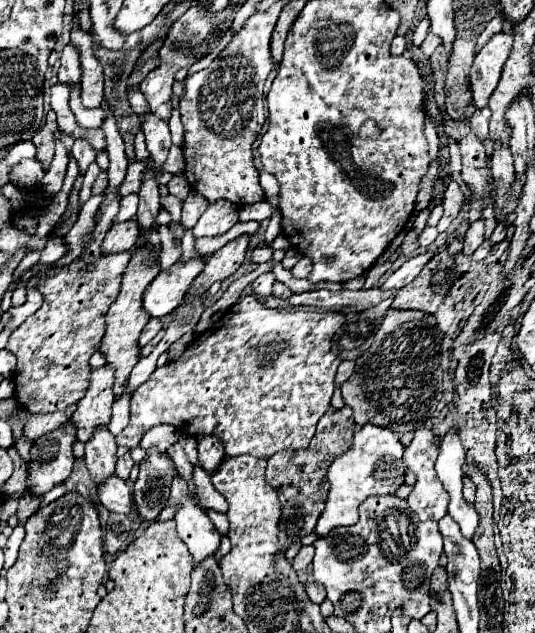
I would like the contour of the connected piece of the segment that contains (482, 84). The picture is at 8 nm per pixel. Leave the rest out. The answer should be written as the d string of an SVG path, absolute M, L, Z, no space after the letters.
M499 32L475 56L471 66L471 92L477 108L487 106L489 96L499 84L503 62L507 62L507 52L511 52L511 32Z

